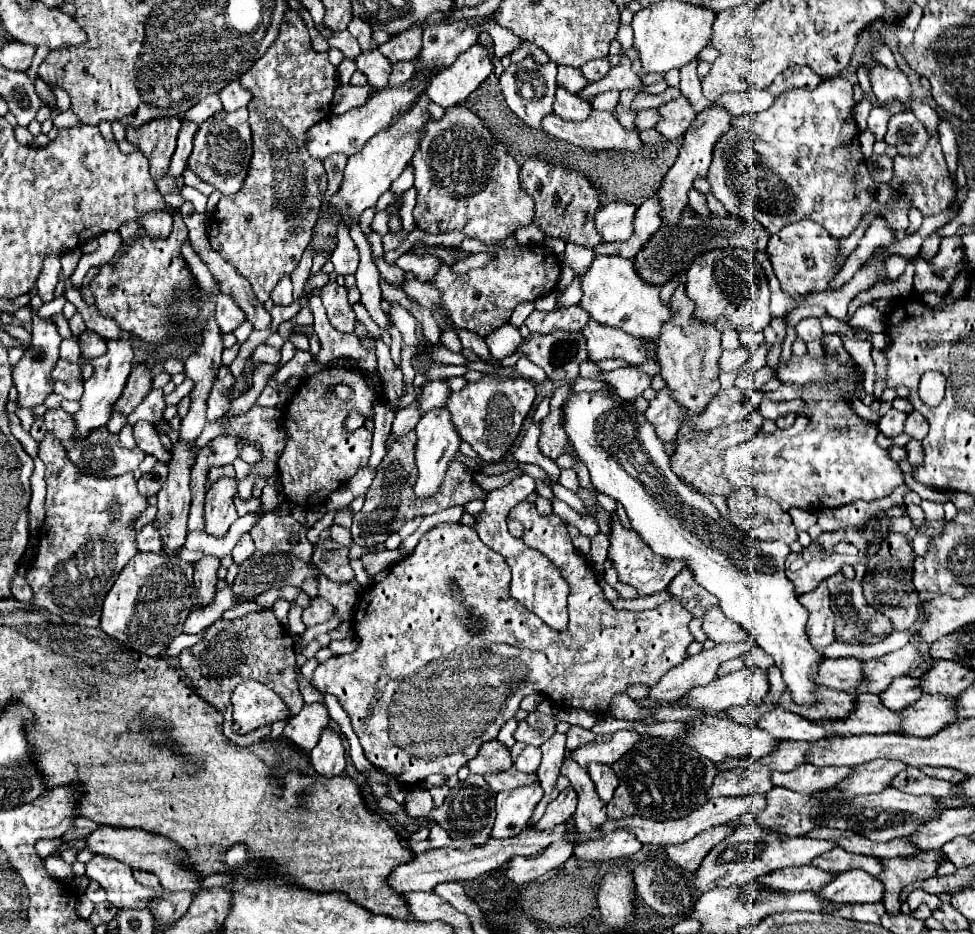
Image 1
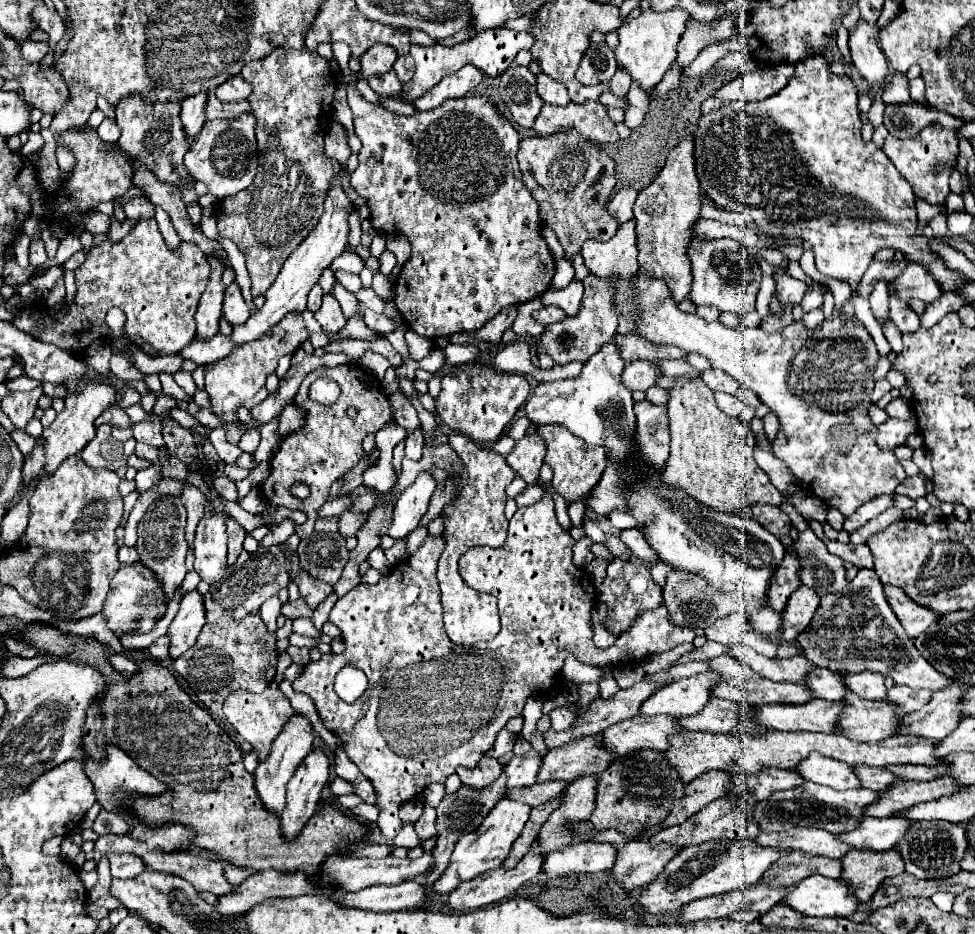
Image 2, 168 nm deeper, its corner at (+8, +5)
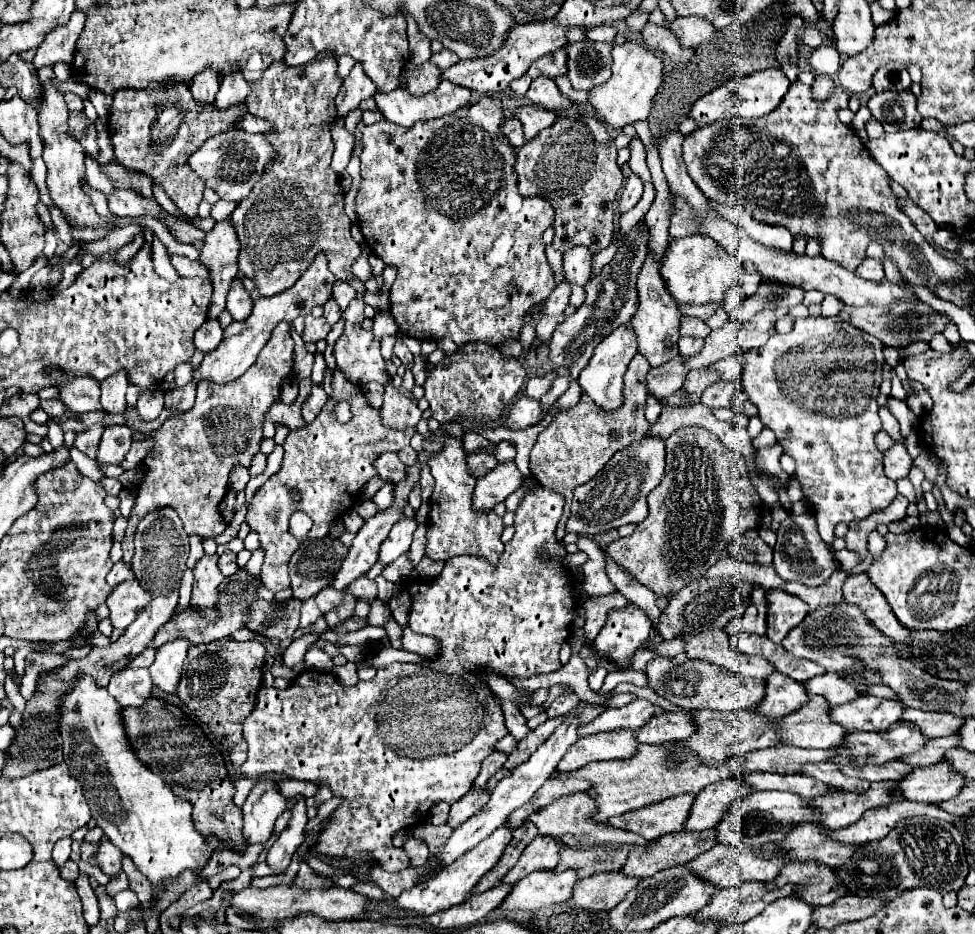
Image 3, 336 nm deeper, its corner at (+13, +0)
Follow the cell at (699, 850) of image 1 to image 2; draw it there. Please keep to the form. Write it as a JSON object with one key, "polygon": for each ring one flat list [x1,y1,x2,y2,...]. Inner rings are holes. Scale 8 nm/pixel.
{"polygon":[[632,840,618,850,612,876,626,890,646,886,664,872,664,866,676,854,680,854,676,846,652,846,648,840]]}

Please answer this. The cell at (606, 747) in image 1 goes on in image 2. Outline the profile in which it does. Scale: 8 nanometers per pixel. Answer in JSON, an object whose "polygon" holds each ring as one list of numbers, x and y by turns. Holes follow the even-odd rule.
{"polygon":[[600,734,578,738,576,742,568,742,568,746,548,750,538,780,574,780,580,776,604,772,614,758,596,746,596,738,600,738]]}

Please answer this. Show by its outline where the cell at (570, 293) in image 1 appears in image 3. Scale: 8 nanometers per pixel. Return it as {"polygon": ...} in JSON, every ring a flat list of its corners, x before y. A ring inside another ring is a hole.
{"polygon":[[549,245,549,247,547,247,547,259,549,259,551,269,555,271,555,281,557,281,557,283,565,281,565,277,563,277,563,267,561,267,561,253,559,253,559,251,555,251,555,249,553,249,553,245]]}

